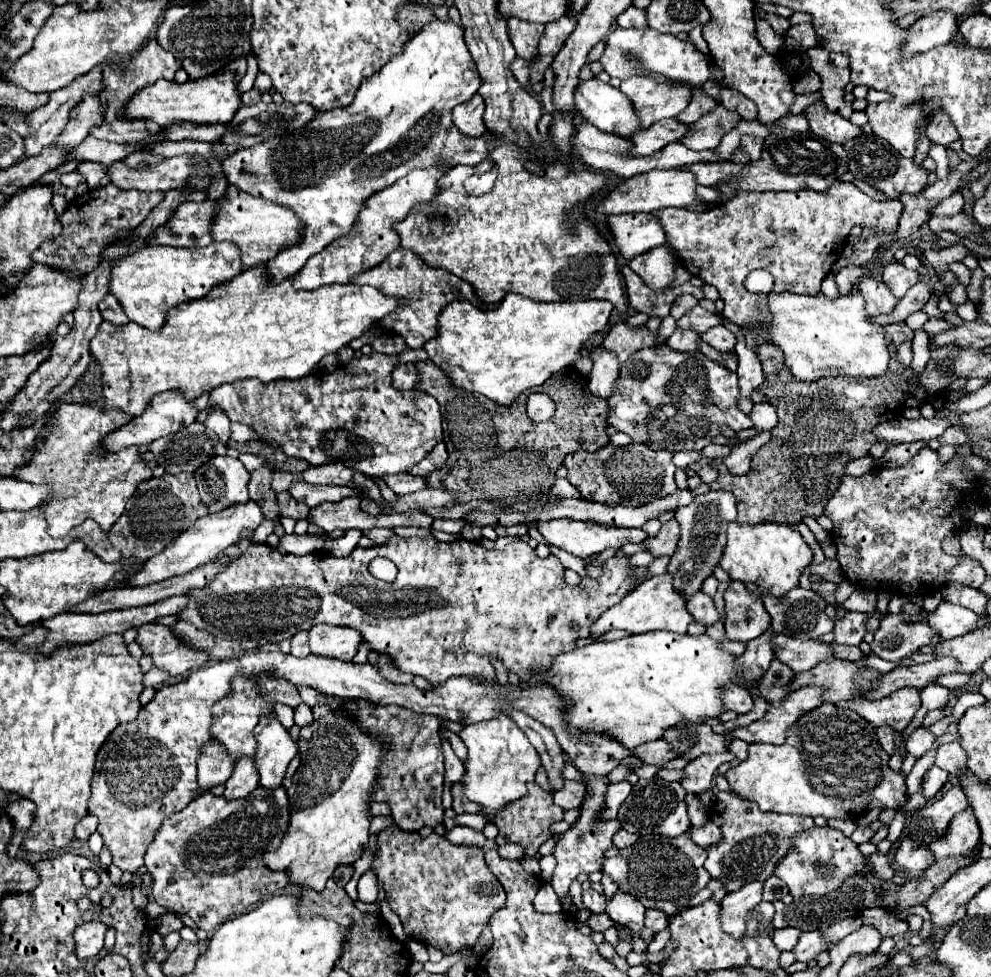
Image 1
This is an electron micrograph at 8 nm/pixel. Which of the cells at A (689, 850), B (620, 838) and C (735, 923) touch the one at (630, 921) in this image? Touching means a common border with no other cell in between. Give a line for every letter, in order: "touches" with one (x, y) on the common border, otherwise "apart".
A: touches (634, 897)
B: apart
C: apart

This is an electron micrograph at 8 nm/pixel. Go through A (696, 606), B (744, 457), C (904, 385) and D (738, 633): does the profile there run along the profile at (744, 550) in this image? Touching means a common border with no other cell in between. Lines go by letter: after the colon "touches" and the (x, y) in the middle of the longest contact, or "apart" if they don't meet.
A: apart
B: apart
C: touches (761, 523)
D: touches (746, 588)

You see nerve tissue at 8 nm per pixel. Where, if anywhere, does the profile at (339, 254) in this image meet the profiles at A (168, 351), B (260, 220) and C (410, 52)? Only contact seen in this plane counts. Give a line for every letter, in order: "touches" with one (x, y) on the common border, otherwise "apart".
A: touches (317, 287)
B: apart
C: touches (358, 212)

